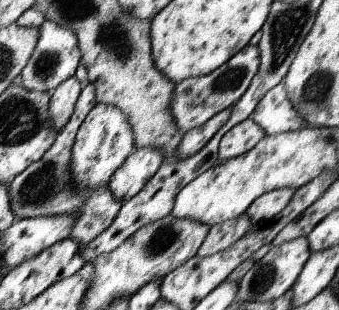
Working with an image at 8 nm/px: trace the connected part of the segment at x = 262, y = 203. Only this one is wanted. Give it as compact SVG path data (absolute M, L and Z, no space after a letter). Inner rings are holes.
M278 189L259 196L247 209L248 218L256 225L263 226L272 217L280 214L290 199L295 195L296 189Z

